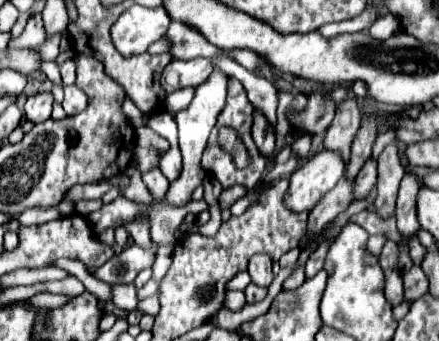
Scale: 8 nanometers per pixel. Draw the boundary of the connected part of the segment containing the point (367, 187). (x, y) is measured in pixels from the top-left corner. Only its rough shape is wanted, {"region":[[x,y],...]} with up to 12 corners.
{"region":[[368,160],[352,188],[354,202],[368,198],[376,182],[376,162]]}

